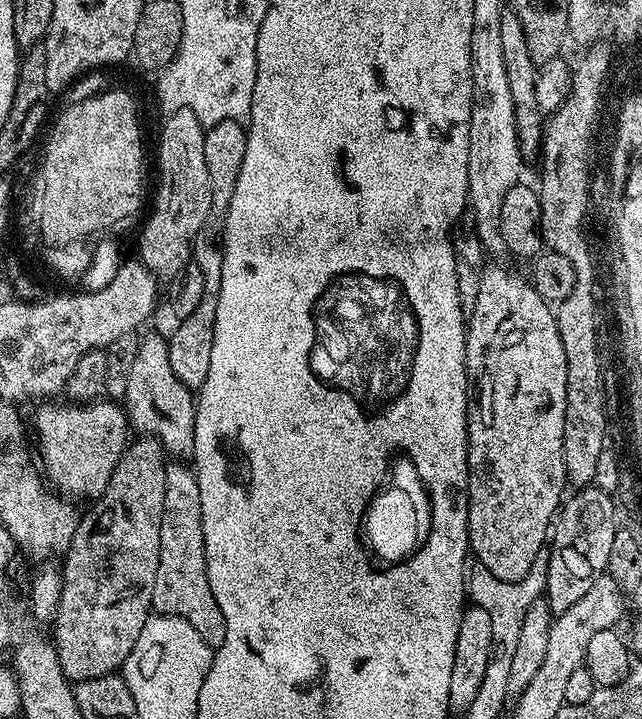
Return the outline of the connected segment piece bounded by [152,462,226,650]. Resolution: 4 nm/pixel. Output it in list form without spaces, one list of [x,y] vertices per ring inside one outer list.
[[[184,462],[166,463],[166,506],[162,510],[162,546],[158,578],[154,578],[152,606],[159,615],[177,616],[190,622],[190,626],[202,634],[213,650],[219,648],[226,638],[226,618],[222,618],[222,610],[218,610],[218,602],[214,602],[214,594],[210,594],[210,582],[206,578],[202,494],[198,494],[195,471]]]

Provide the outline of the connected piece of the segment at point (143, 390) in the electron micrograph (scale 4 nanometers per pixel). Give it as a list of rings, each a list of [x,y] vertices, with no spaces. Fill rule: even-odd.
[[[162,335],[144,336],[138,346],[138,354],[130,369],[130,379],[126,381],[126,394],[122,401],[126,409],[128,423],[137,428],[140,436],[153,436],[172,458],[188,458],[194,446],[194,422],[196,421],[196,400],[193,389],[182,386],[174,378],[170,366],[168,341]]]

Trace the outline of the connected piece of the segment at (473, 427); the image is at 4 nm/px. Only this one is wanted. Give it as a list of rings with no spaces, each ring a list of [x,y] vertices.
[[[485,267],[482,274],[482,286],[478,286],[478,302],[474,302],[474,310],[466,320],[466,366],[468,367],[468,383],[470,385],[470,407],[468,410],[468,547],[473,557],[477,556],[479,567],[490,570],[490,574],[494,574],[494,578],[502,578],[506,582],[518,582],[522,578],[526,578],[526,574],[530,570],[530,566],[534,562],[534,558],[538,558],[542,554],[543,546],[550,536],[550,529],[553,527],[554,521],[557,519],[558,513],[562,507],[562,497],[565,495],[564,484],[566,485],[566,466],[562,458],[562,442],[564,441],[564,419],[566,418],[566,354],[562,350],[562,338],[558,334],[558,326],[556,325],[555,311],[550,307],[549,302],[544,300],[536,293],[531,283],[525,279],[520,280],[508,268],[492,268]]]

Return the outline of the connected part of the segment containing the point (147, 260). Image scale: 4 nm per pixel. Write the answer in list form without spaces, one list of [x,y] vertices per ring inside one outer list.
[[[183,108],[177,112],[167,113],[163,117],[164,125],[160,128],[160,145],[156,148],[156,164],[160,167],[160,181],[156,184],[156,201],[151,201],[152,213],[140,232],[140,263],[157,277],[169,278],[182,270],[192,260],[192,244],[196,240],[198,230],[206,222],[212,205],[212,187],[210,186],[210,170],[206,170],[206,150],[204,149],[204,133],[206,131],[203,122],[194,114],[194,110]]]

